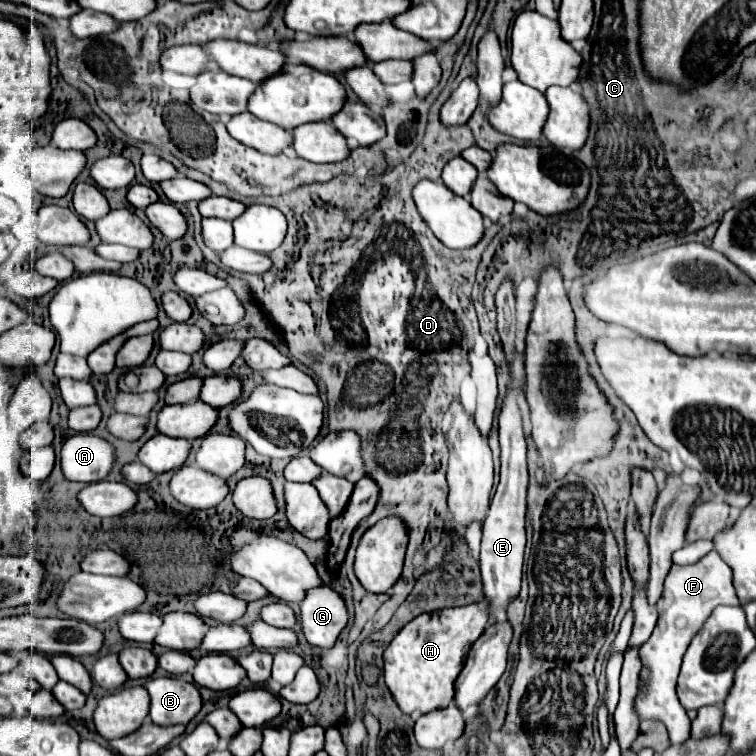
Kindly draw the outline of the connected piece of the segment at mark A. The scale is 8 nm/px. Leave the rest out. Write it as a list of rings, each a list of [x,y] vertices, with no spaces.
[[[76,434],[64,442],[60,462],[68,480],[98,482],[104,480],[112,468],[114,448],[94,434]]]

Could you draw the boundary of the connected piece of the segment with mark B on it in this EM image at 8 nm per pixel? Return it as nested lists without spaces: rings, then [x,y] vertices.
[[[148,678],[144,688],[150,694],[150,720],[160,726],[188,724],[202,706],[196,684],[180,678]]]

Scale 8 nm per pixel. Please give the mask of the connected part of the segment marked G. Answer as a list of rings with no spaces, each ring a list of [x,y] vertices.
[[[326,586],[310,588],[300,602],[300,624],[308,644],[332,648],[348,622],[348,610],[338,592]]]

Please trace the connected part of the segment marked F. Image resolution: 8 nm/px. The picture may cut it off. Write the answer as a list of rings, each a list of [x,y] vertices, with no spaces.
[[[716,550],[708,552],[702,560],[690,566],[672,566],[670,574],[664,582],[662,598],[658,600],[656,608],[660,612],[658,624],[650,636],[648,642],[640,648],[642,664],[650,666],[650,684],[646,690],[640,690],[636,696],[636,712],[640,718],[654,718],[666,724],[670,742],[684,742],[690,738],[690,718],[686,716],[686,710],[678,702],[676,696],[676,678],[680,672],[682,656],[698,632],[698,628],[704,624],[704,620],[710,616],[710,612],[720,606],[740,606],[740,600],[736,596],[734,584],[732,584],[732,570],[730,566],[720,558]]]

